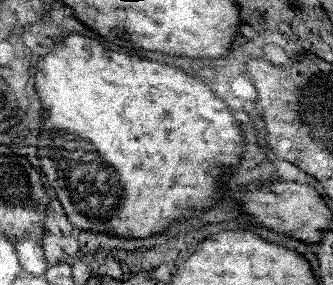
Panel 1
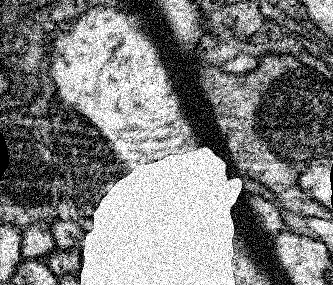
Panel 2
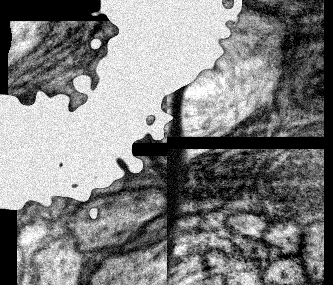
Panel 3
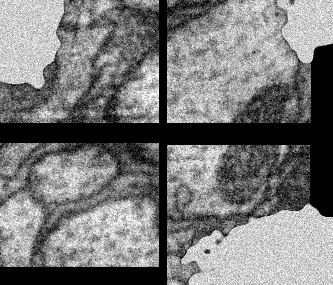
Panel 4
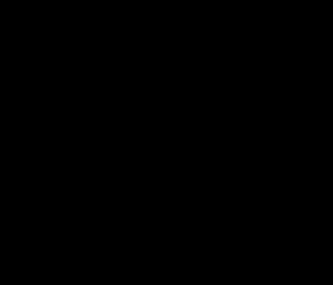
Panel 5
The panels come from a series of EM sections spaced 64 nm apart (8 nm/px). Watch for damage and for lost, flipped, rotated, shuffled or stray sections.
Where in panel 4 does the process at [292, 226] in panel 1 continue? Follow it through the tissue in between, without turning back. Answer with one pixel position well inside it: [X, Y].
[59, 177]

